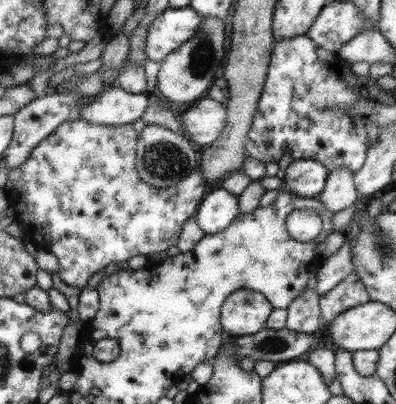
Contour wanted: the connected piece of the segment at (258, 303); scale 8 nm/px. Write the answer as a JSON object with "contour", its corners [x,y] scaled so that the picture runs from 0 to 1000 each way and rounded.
{"contour":[[[606,715],[598,723],[581,725],[558,760],[561,819],[568,832],[578,834],[639,829],[672,809],[672,792],[682,785],[689,765],[692,757],[682,752],[677,740],[644,718]]]}

